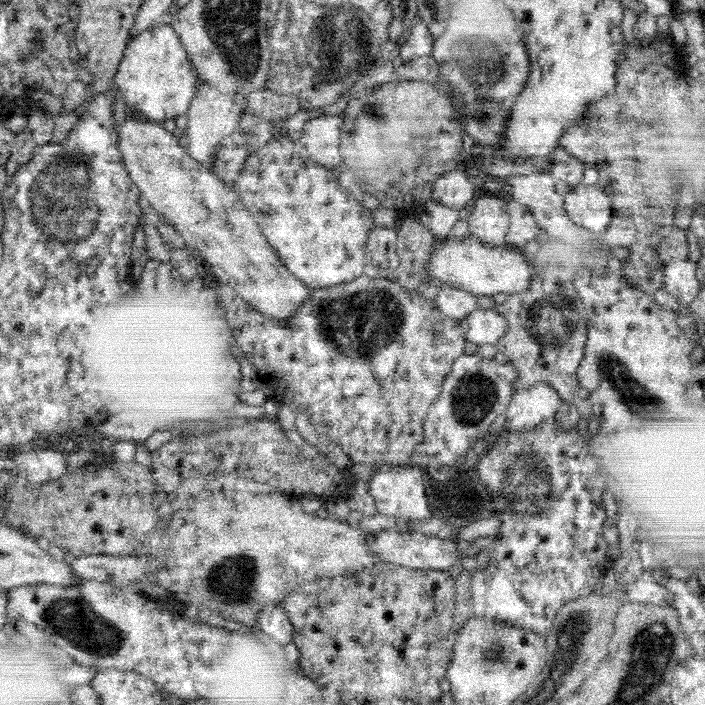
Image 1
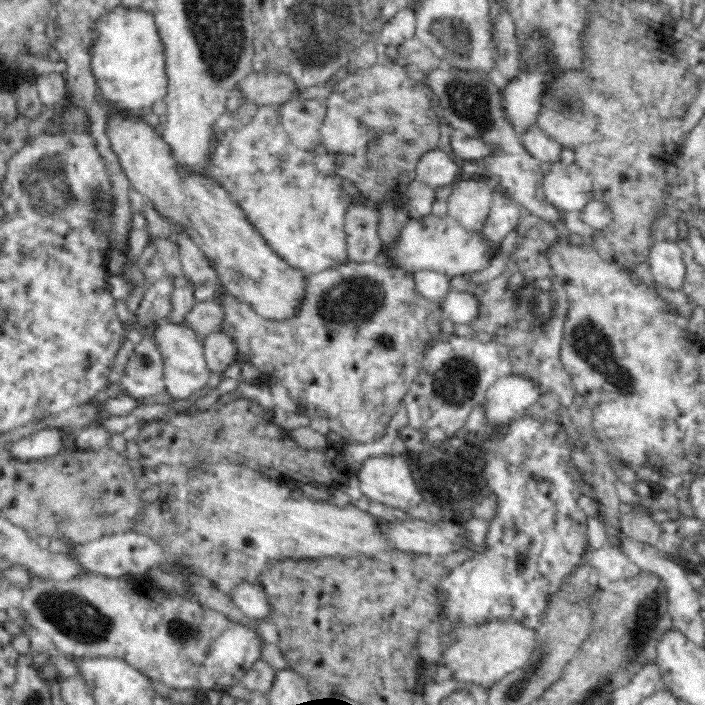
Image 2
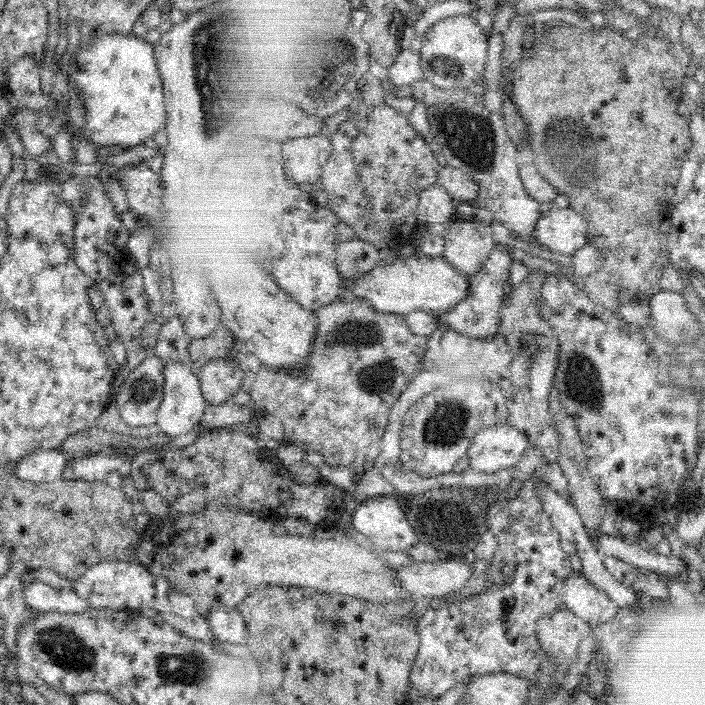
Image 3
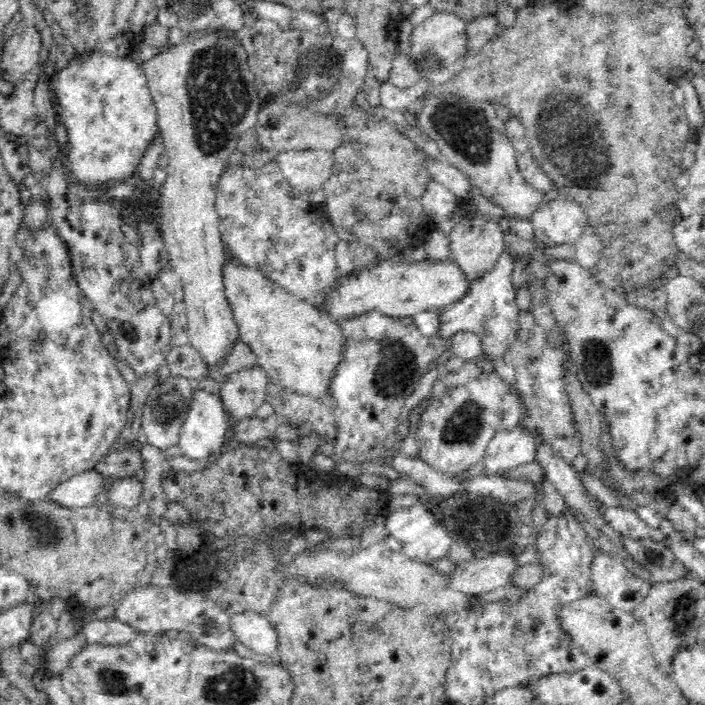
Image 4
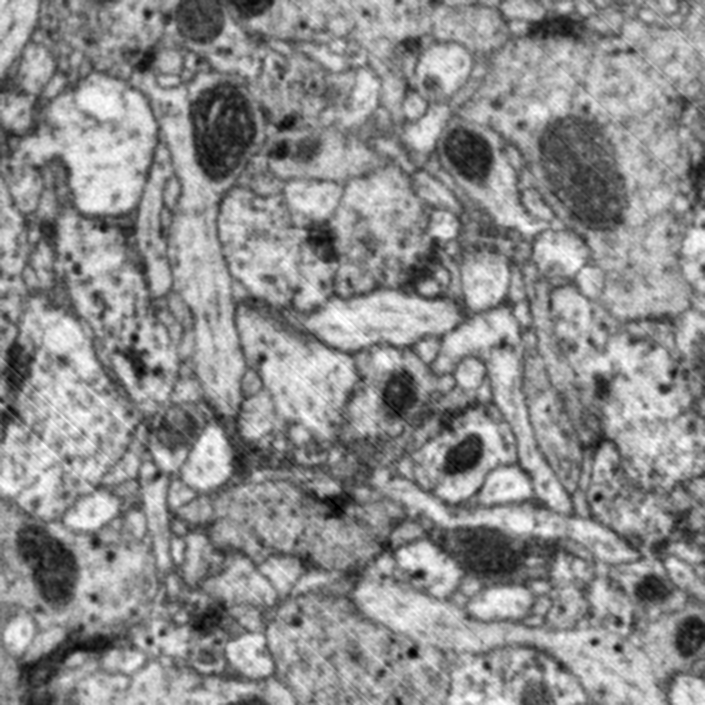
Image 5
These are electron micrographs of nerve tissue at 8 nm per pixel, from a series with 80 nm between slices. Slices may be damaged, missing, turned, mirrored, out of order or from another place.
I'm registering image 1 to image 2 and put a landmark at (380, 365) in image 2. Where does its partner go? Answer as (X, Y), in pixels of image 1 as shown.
(396, 382)

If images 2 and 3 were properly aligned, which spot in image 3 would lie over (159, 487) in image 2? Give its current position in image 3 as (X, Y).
(150, 519)

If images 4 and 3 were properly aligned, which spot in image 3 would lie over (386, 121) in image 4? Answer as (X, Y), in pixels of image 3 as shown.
(387, 116)

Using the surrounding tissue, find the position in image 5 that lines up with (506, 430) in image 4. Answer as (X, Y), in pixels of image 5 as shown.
(511, 461)

